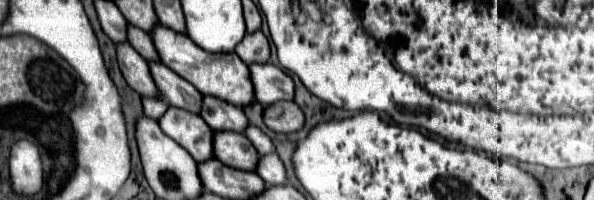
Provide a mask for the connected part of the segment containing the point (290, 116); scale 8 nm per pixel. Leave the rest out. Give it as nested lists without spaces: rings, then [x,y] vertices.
[[[278,101],[264,109],[264,123],[276,133],[294,133],[304,125],[304,113],[294,101]]]

